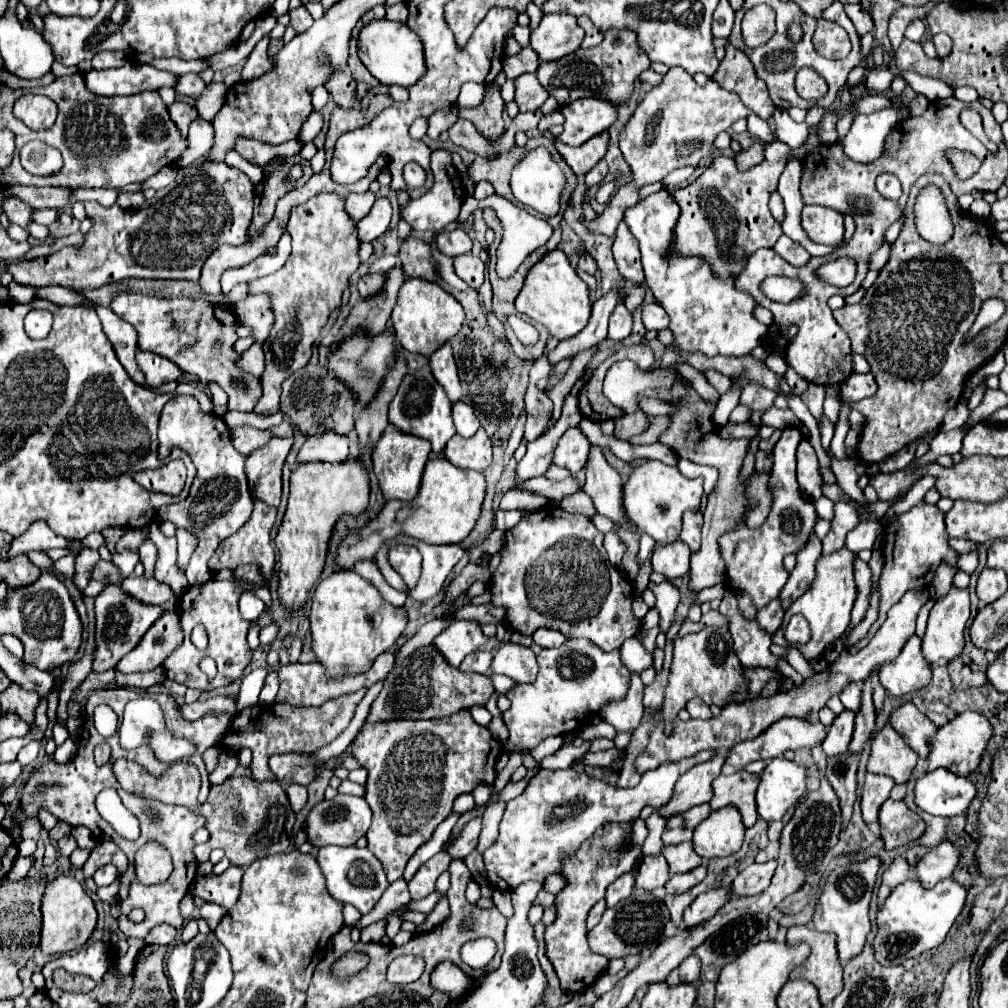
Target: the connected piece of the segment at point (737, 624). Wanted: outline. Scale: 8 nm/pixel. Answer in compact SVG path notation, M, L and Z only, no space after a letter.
M734 597L722 599L718 611L728 619L730 635L734 639L734 651L736 651L742 665L746 665L746 667L772 667L772 669L781 671L785 678L792 679L795 686L804 681L804 678L785 660L774 657L770 653L770 645L772 645L770 635L758 625L756 619L746 619L742 615Z

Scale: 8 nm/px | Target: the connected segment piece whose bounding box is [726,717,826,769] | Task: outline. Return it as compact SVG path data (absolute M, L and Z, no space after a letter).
M782 717L780 721L772 723L764 733L760 733L756 739L752 741L742 741L738 745L734 745L728 755L726 755L726 765L732 765L734 769L742 769L744 765L752 763L752 761L760 761L760 759L774 759L774 757L780 757L784 755L784 751L788 749L798 749L798 747L806 747L806 749L812 749L816 743L824 741L824 735L826 735L826 729L820 721L804 721L804 719L798 719L798 717Z

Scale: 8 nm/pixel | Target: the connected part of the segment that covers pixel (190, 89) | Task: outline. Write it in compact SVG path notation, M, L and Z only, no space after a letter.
M188 73L188 75L182 75L182 77L176 81L174 91L180 93L180 95L186 95L186 97L196 99L196 97L204 91L204 87L206 87L206 83L204 83L196 73Z

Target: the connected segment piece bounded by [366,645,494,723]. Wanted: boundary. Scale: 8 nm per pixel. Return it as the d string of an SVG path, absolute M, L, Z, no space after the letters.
M428 645L404 657L404 661L396 665L396 671L384 679L384 687L374 699L366 723L392 719L442 719L472 705L484 705L492 693L494 687L490 677L462 673L460 669L448 667L448 663L444 663L444 659L432 651L432 645Z

